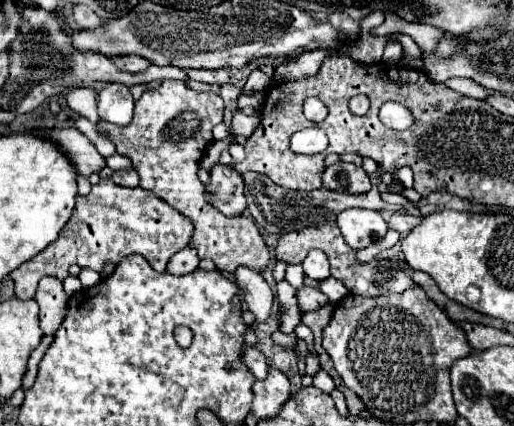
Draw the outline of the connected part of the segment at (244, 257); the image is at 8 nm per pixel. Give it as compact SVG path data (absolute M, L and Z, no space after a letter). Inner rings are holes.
M165 80L155 88L147 88L143 92L143 96L135 102L133 122L127 128L99 120L97 130L107 134L107 138L115 144L117 154L127 156L133 162L133 168L139 172L141 186L145 190L151 190L161 200L165 200L169 206L173 206L179 214L183 214L185 218L189 218L193 222L193 238L191 238L189 246L197 250L199 258L213 260L215 268L225 270L225 272L233 272L237 266L249 266L255 272L263 272L267 266L271 266L273 252L263 242L263 238L255 226L255 220L245 218L245 216L227 218L225 214L215 210L211 204L207 204L207 200L203 200L203 184L197 178L197 164L205 154L205 146L213 142L211 130L219 122L223 122L223 100L219 94L195 92L179 80Z

